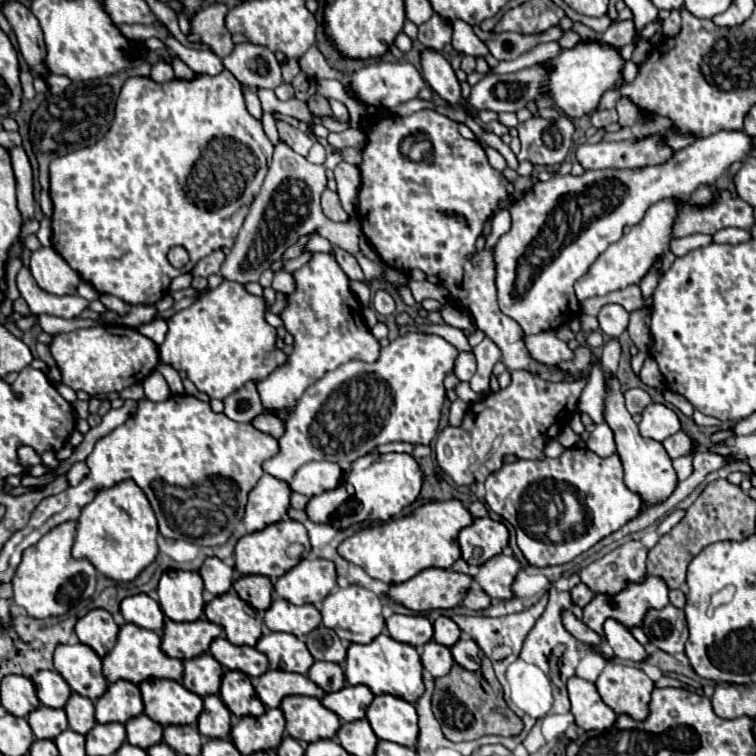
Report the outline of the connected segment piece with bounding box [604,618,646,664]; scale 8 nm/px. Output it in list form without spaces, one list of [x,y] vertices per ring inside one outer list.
[[[608,618],[604,622],[604,638],[612,646],[616,658],[632,660],[634,664],[642,664],[644,662],[644,658],[646,658],[644,646],[640,646],[634,640],[634,636],[630,634],[630,630],[626,626],[622,626],[618,620]]]

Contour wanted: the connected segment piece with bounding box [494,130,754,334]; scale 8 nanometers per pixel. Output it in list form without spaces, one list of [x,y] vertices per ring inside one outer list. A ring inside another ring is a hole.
[[[720,132],[708,138],[700,138],[694,144],[672,154],[670,160],[656,166],[642,168],[604,168],[604,170],[586,170],[582,176],[562,176],[554,174],[546,182],[536,182],[522,198],[514,200],[510,206],[512,228],[506,232],[494,246],[496,258],[496,288],[500,310],[516,320],[524,334],[536,334],[544,330],[554,330],[576,316],[580,316],[580,302],[574,296],[574,282],[588,272],[592,262],[616,240],[622,238],[624,226],[638,224],[646,210],[666,198],[684,198],[700,184],[714,184],[734,162],[742,162],[748,156],[754,140],[744,132]],[[564,196],[570,196],[576,202],[562,202]]]

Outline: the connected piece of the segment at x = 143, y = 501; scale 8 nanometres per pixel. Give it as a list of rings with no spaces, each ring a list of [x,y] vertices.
[[[120,482],[108,490],[100,490],[100,494],[88,506],[84,506],[76,522],[76,530],[72,556],[76,560],[88,560],[98,570],[98,574],[110,580],[132,582],[146,566],[156,560],[156,516],[148,498],[134,482]]]

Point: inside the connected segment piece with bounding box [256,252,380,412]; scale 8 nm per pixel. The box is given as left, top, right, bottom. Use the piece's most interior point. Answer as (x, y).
(325, 319)

